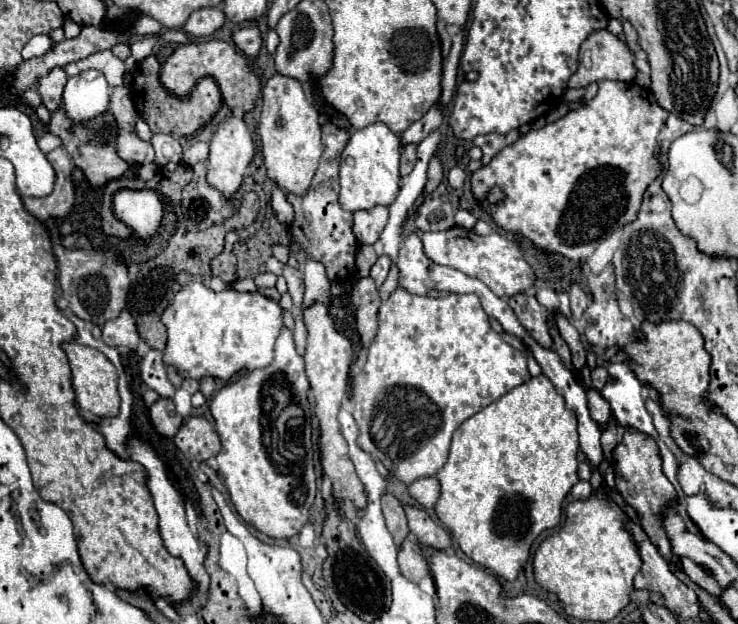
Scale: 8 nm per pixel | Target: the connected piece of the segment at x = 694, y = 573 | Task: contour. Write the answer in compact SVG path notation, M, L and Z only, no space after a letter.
M680 559L680 561L682 561L682 571L690 577L690 581L694 581L694 583L700 585L702 589L706 589L712 597L718 597L718 595L720 595L722 587L720 587L702 567L698 567L696 563L692 563L690 559Z

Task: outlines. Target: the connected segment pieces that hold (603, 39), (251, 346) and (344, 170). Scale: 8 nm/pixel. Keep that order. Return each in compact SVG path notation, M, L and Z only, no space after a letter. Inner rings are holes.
M592 31L582 43L578 71L570 77L568 87L586 87L592 81L618 79L634 81L636 65L634 55L628 51L626 43L616 35L604 31Z
M190 281L176 293L162 315L162 323L168 329L166 365L174 365L184 379L210 375L228 381L242 369L252 371L272 363L274 343L282 329L282 307L260 293L240 293L236 289L216 293L200 281Z
M372 123L356 131L340 157L340 205L346 211L372 209L376 205L388 207L398 195L400 181L400 137L384 123Z

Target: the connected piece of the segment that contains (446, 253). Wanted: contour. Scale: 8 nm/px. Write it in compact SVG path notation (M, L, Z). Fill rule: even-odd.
M452 227L448 231L420 233L420 237L424 243L424 253L434 263L454 267L470 277L480 279L482 283L488 285L490 291L494 291L502 299L508 299L508 297L532 287L536 281L536 275L534 275L532 267L528 265L528 261L524 259L520 247L514 241L510 241L498 233L490 233L486 237L480 237L470 229Z

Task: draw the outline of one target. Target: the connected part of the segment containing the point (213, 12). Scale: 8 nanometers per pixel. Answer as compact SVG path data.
M202 7L188 17L182 29L194 37L208 37L224 25L224 19L226 15L218 7Z

